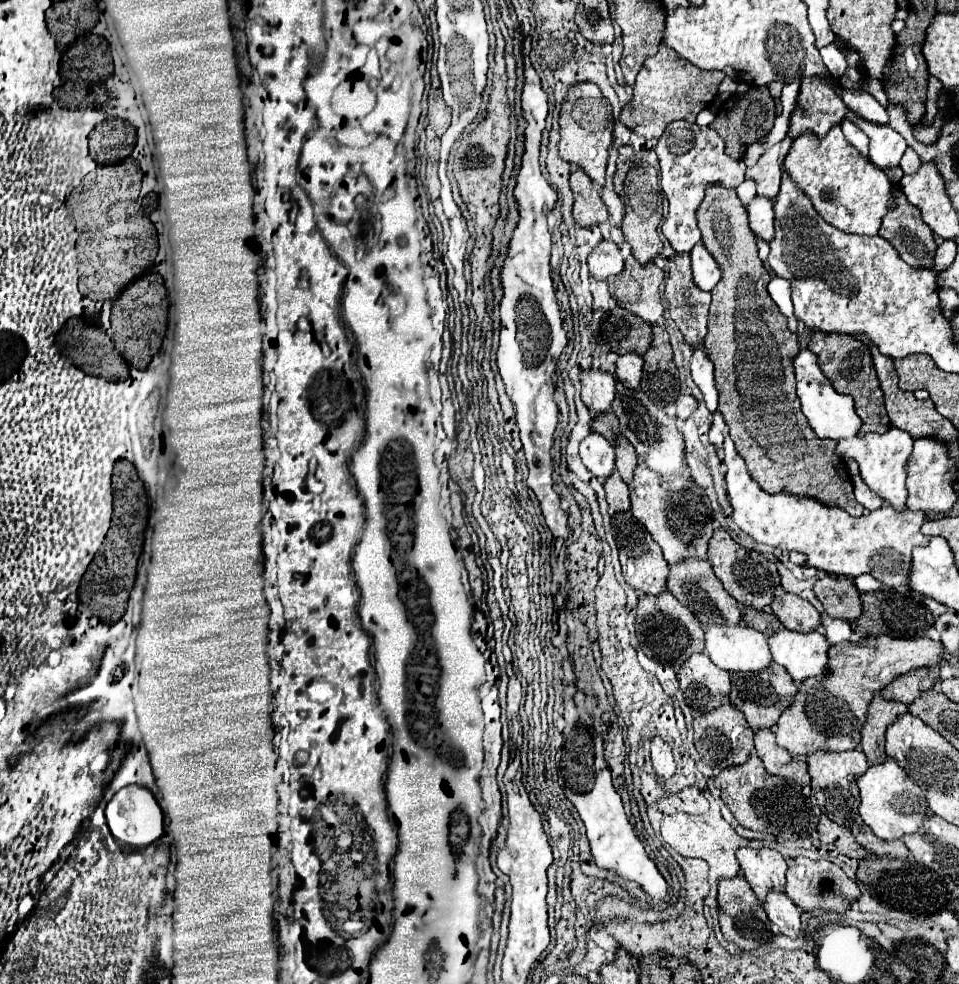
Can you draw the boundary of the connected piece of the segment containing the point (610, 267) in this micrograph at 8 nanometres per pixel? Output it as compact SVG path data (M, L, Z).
M603 238L587 256L587 264L593 278L607 280L609 276L617 276L623 270L623 256L615 242Z

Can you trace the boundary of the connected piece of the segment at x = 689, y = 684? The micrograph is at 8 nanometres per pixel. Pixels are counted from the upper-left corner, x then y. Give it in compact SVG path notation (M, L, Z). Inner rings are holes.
M705 652L693 654L677 672L685 704L695 712L709 712L727 702L731 678L727 670L717 668Z

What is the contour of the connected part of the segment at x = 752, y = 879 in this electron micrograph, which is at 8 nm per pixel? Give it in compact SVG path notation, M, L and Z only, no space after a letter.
M745 846L737 850L737 860L743 876L747 878L759 900L765 900L763 896L767 896L771 888L779 892L785 888L787 862L777 850Z

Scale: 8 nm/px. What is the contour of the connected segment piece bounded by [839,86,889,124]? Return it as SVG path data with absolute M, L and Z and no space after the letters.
M839 86L839 96L843 96L843 102L847 108L855 114L859 114L861 120L871 120L873 124L889 124L887 110L865 90L845 90Z

